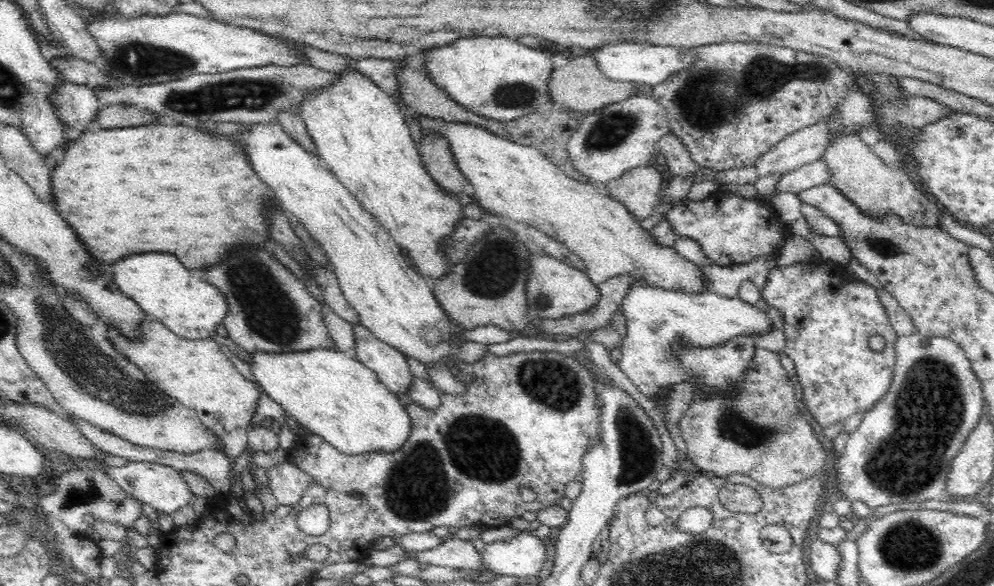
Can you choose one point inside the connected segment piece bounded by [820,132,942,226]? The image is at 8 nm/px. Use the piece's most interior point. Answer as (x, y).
(856, 171)

